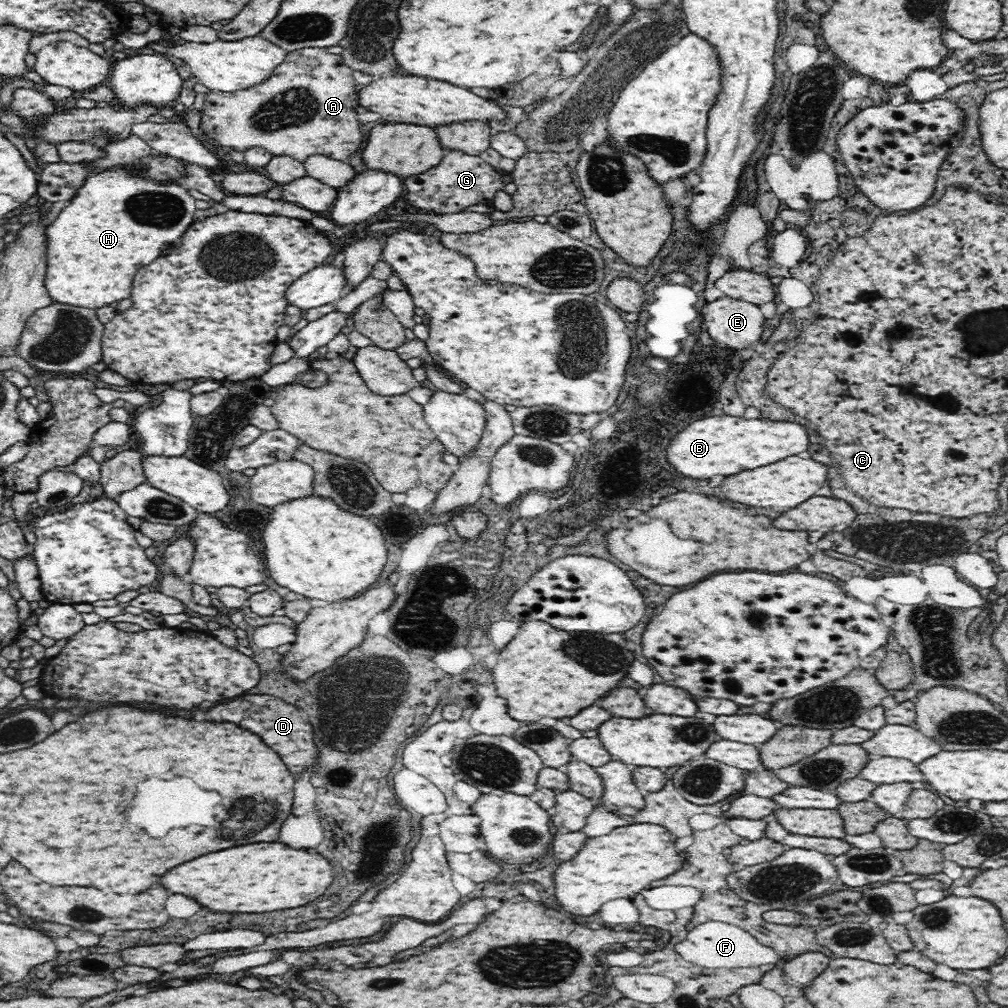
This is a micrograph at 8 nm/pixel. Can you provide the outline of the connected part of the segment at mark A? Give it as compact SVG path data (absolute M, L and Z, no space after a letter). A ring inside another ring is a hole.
M301 48L288 52L284 62L273 69L272 76L249 88L236 92L210 91L202 112L202 130L206 139L216 140L220 146L244 152L260 146L273 156L291 156L304 162L312 155L323 154L334 160L348 161L348 156L362 146L362 132L356 111L357 89L353 70L344 64L342 55L331 54L326 48Z

